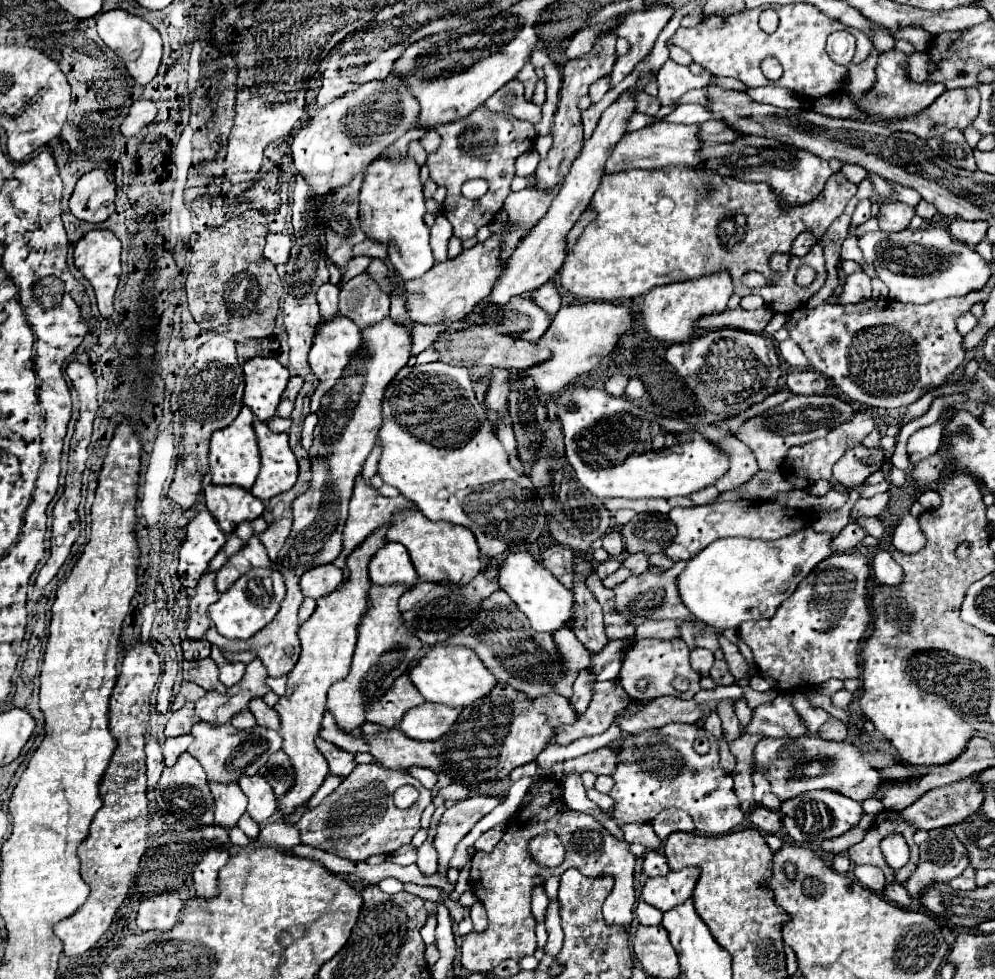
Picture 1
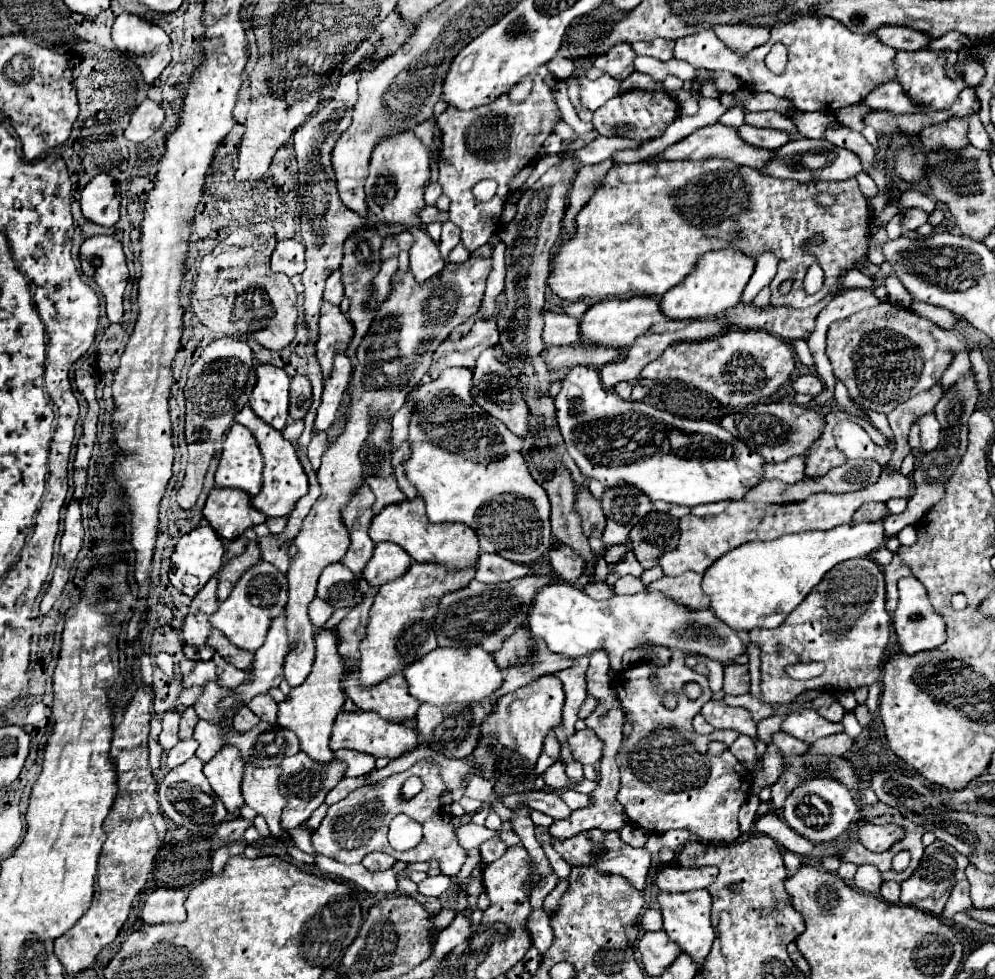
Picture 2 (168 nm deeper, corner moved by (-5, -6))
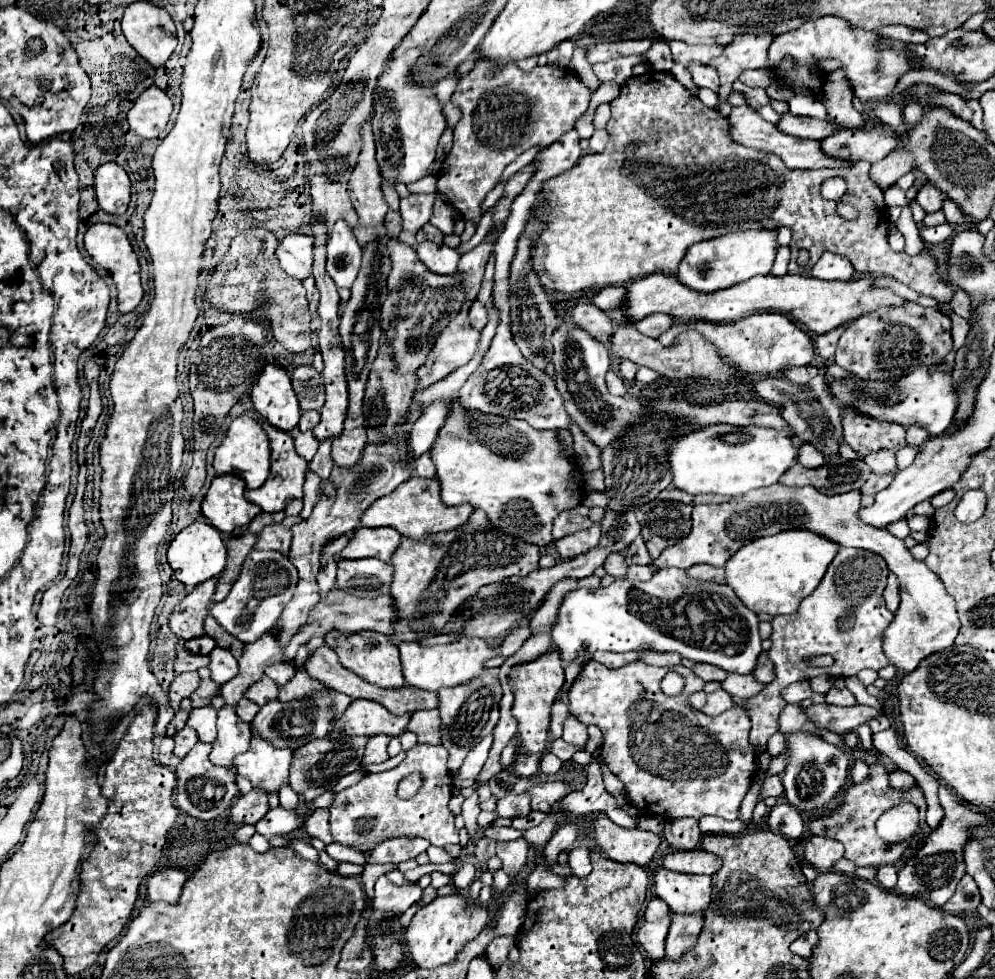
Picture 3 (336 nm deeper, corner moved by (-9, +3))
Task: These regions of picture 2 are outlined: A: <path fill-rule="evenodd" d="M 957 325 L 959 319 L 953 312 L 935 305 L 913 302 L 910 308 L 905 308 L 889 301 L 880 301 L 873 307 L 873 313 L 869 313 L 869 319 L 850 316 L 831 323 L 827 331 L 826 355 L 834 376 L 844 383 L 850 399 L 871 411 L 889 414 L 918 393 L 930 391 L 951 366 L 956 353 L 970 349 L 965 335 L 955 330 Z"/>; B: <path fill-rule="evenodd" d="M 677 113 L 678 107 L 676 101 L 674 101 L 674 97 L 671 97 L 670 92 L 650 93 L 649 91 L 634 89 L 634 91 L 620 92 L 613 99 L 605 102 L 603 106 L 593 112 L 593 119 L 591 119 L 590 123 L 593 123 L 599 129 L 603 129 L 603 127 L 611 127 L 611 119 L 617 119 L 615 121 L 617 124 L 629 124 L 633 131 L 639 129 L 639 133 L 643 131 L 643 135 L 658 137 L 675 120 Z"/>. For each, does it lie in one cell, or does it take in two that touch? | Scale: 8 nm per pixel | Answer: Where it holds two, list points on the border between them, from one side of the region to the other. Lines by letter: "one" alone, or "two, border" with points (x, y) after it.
A: two, border (909, 308), (941, 327), (954, 330)
B: one

